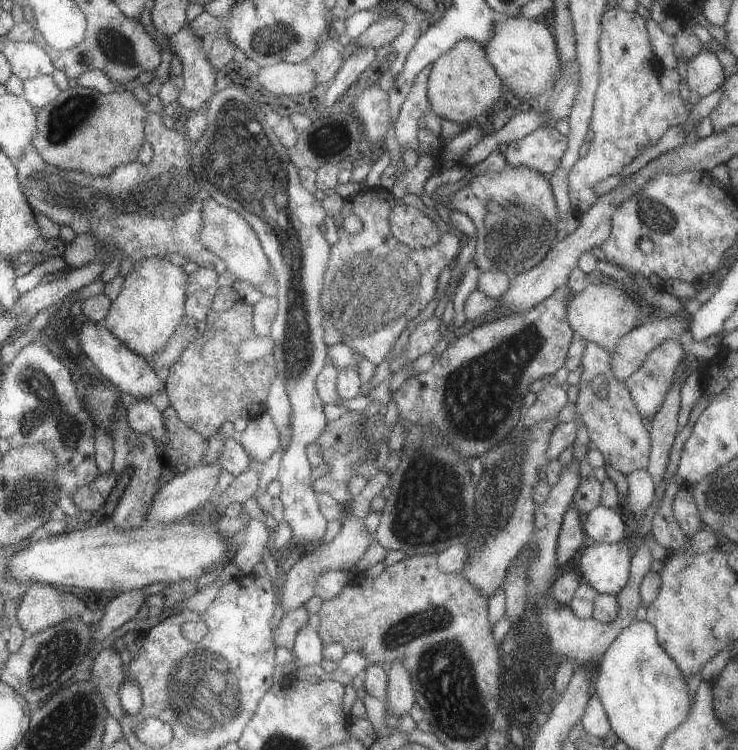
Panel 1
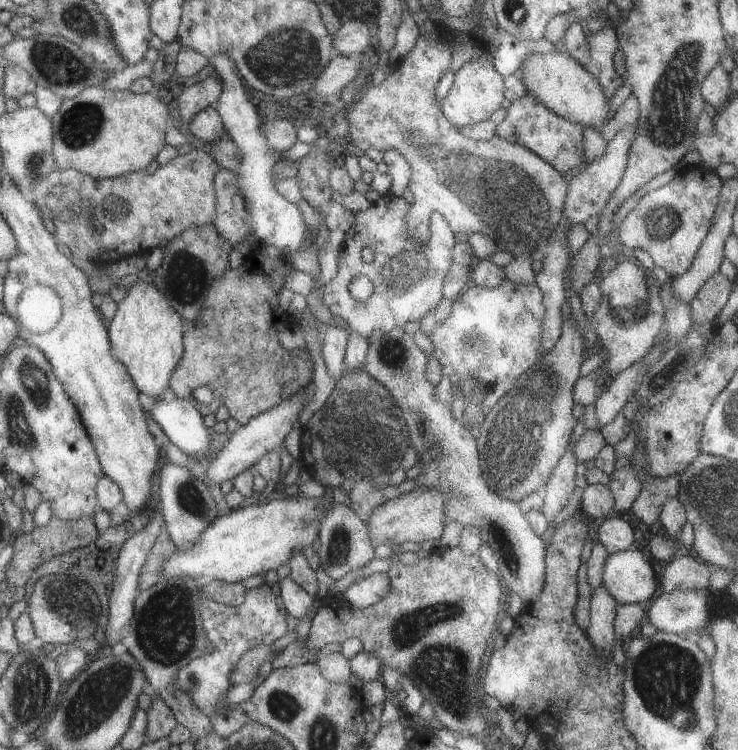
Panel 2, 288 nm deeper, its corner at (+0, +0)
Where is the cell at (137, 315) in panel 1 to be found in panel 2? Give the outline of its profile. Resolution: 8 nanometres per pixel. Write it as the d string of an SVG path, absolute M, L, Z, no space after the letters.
M141 274L137 282L125 292L125 298L117 304L117 310L107 324L107 338L113 350L113 356L129 374L133 386L143 396L143 400L157 398L167 386L167 380L173 372L173 366L181 358L181 318L169 306L163 292L153 286L149 274Z

